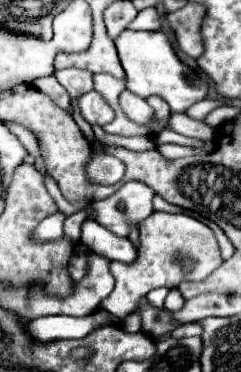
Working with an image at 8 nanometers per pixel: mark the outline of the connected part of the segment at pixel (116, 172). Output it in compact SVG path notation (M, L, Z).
M95 154L95 162L87 166L87 174L97 182L97 184L115 184L123 178L125 166L117 158L109 154Z

